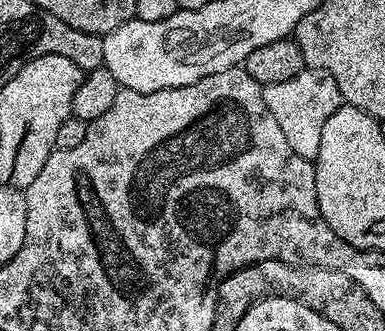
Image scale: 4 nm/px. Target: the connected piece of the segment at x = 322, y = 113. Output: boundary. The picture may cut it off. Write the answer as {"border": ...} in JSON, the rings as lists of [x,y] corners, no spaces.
{"border":[[[305,69],[297,73],[297,77],[289,77],[289,81],[277,81],[277,85],[264,87],[263,96],[265,105],[269,105],[269,113],[273,113],[281,133],[285,133],[285,141],[289,141],[289,149],[314,161],[321,149],[321,132],[325,130],[325,121],[329,121],[329,117],[333,117],[343,103],[337,81],[333,81],[333,77],[324,71]]]}

